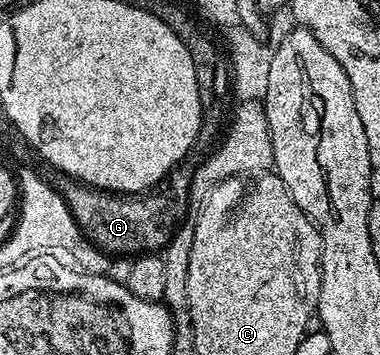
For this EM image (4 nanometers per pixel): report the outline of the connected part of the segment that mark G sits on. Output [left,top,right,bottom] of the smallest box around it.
[50,165,196,255]

